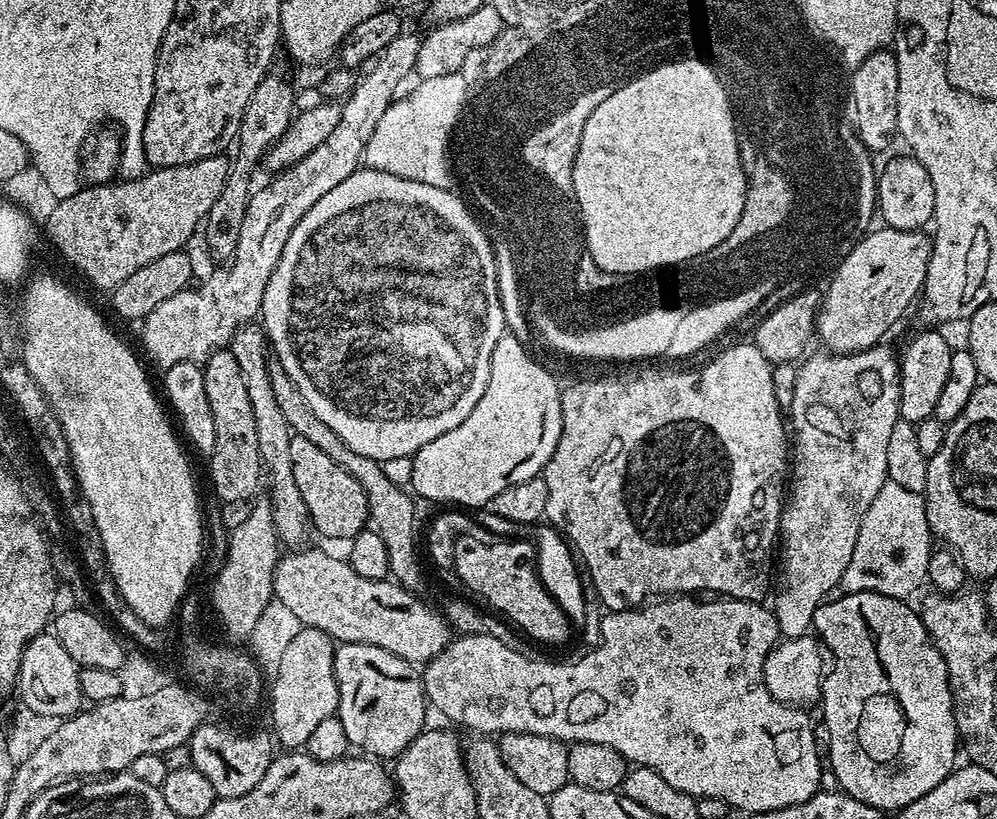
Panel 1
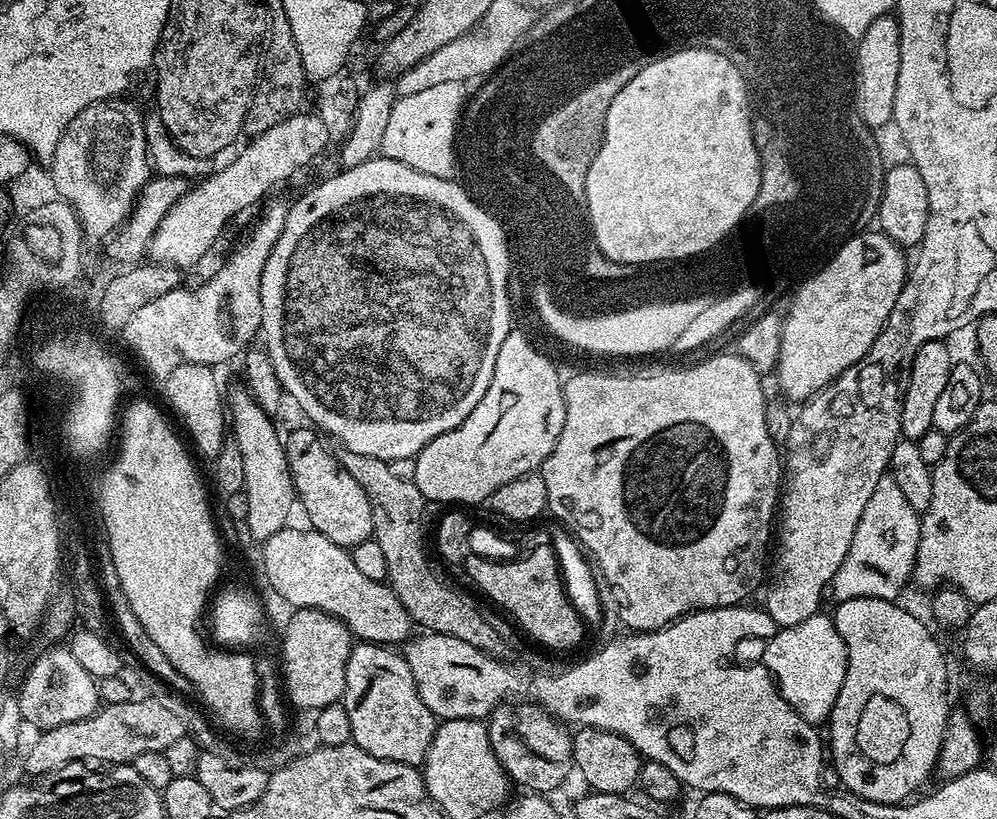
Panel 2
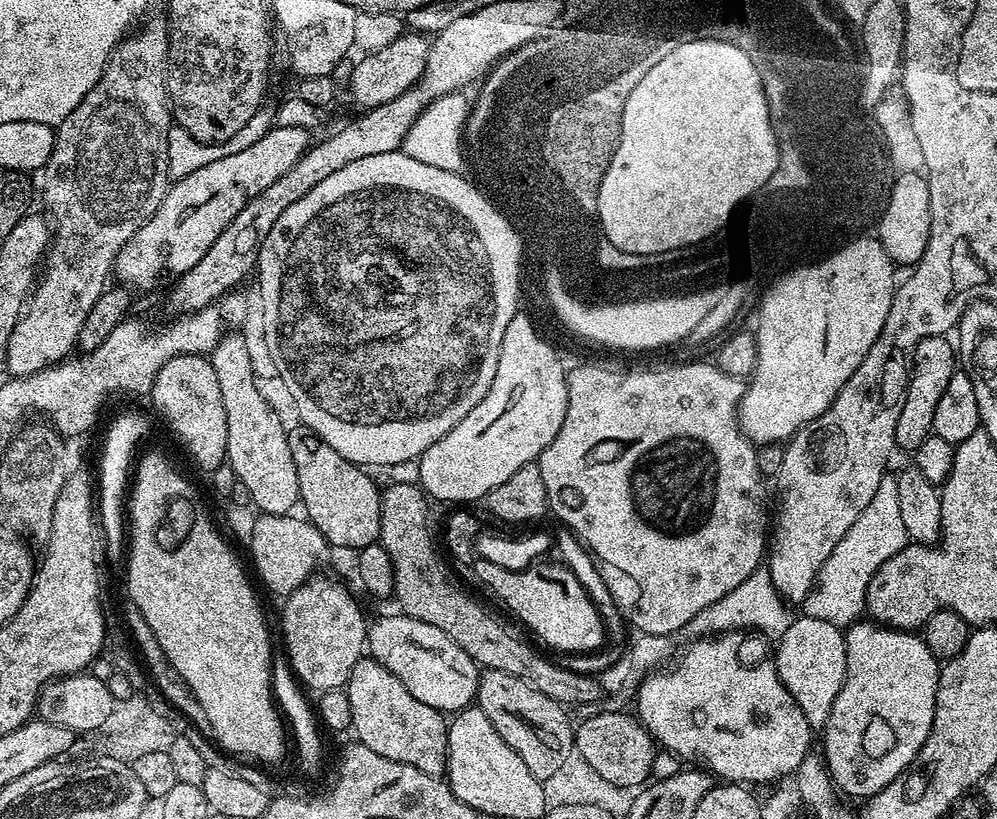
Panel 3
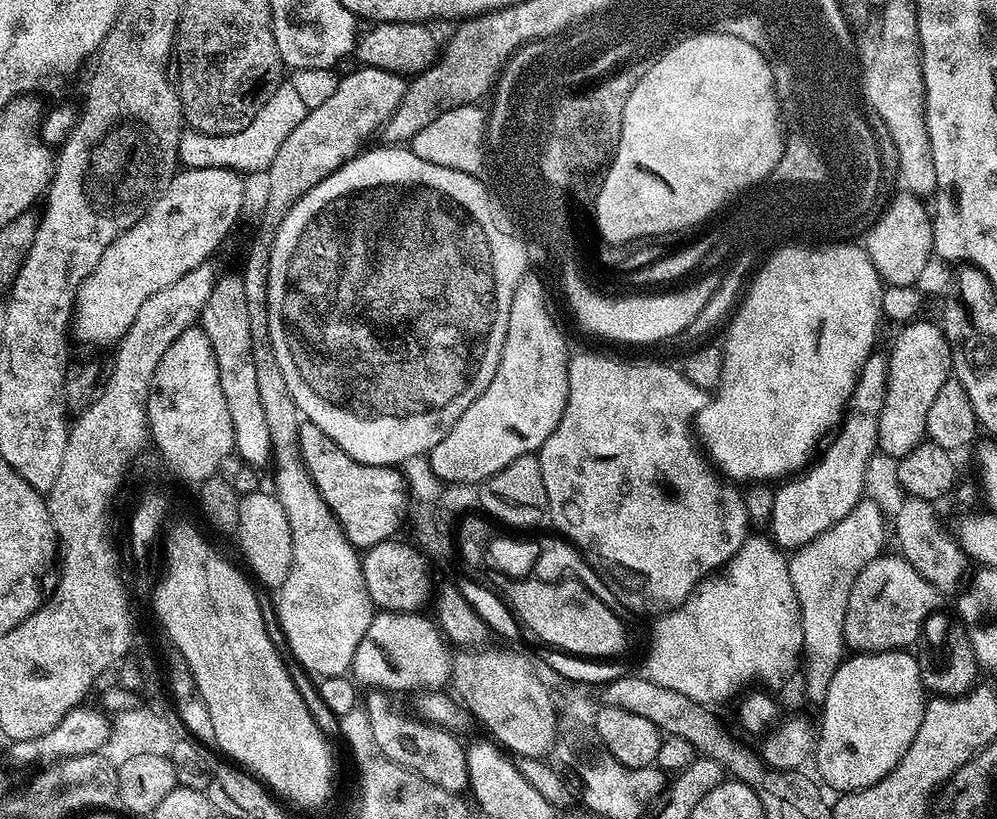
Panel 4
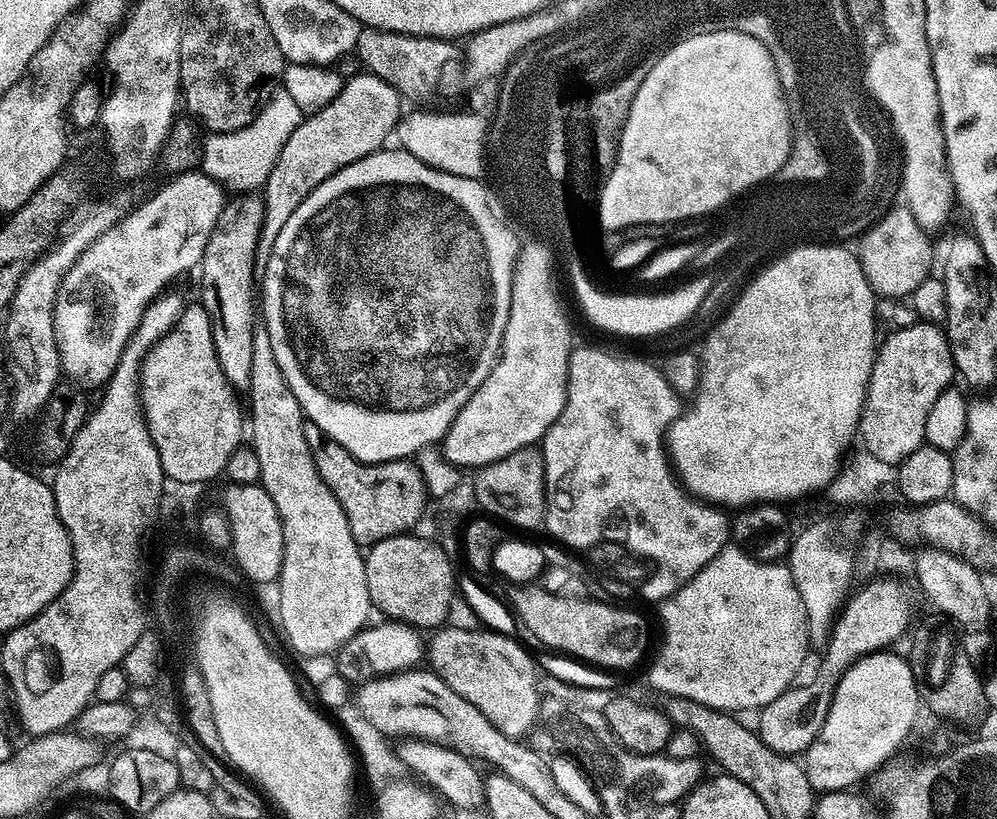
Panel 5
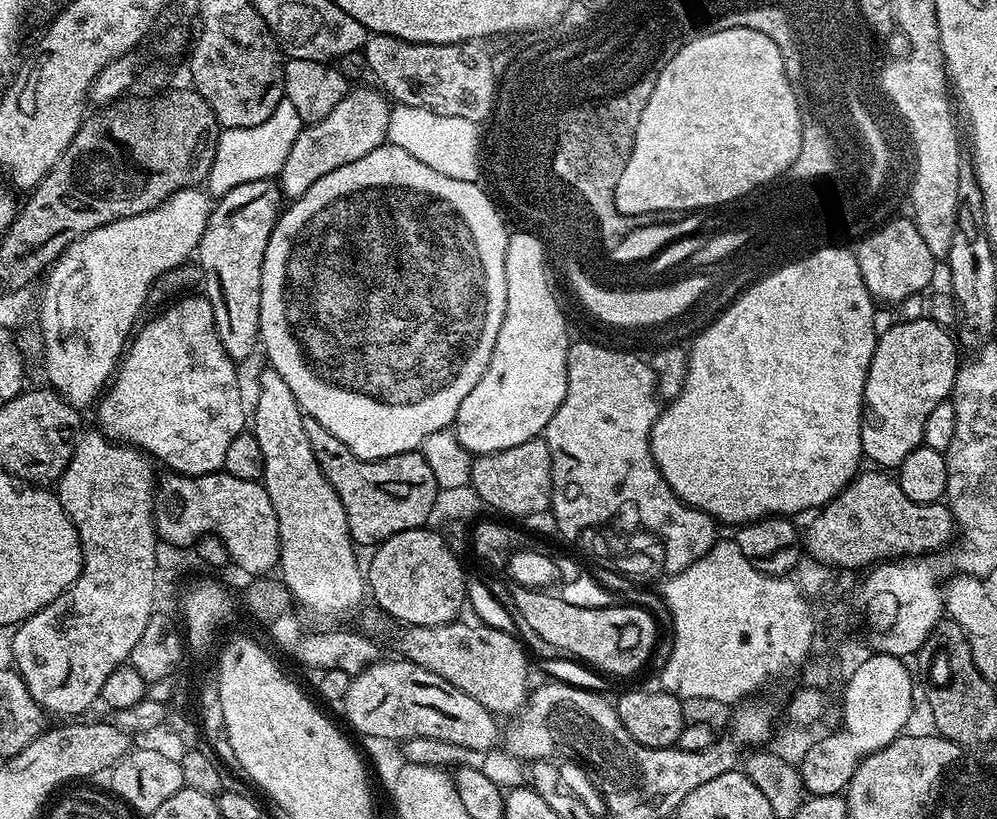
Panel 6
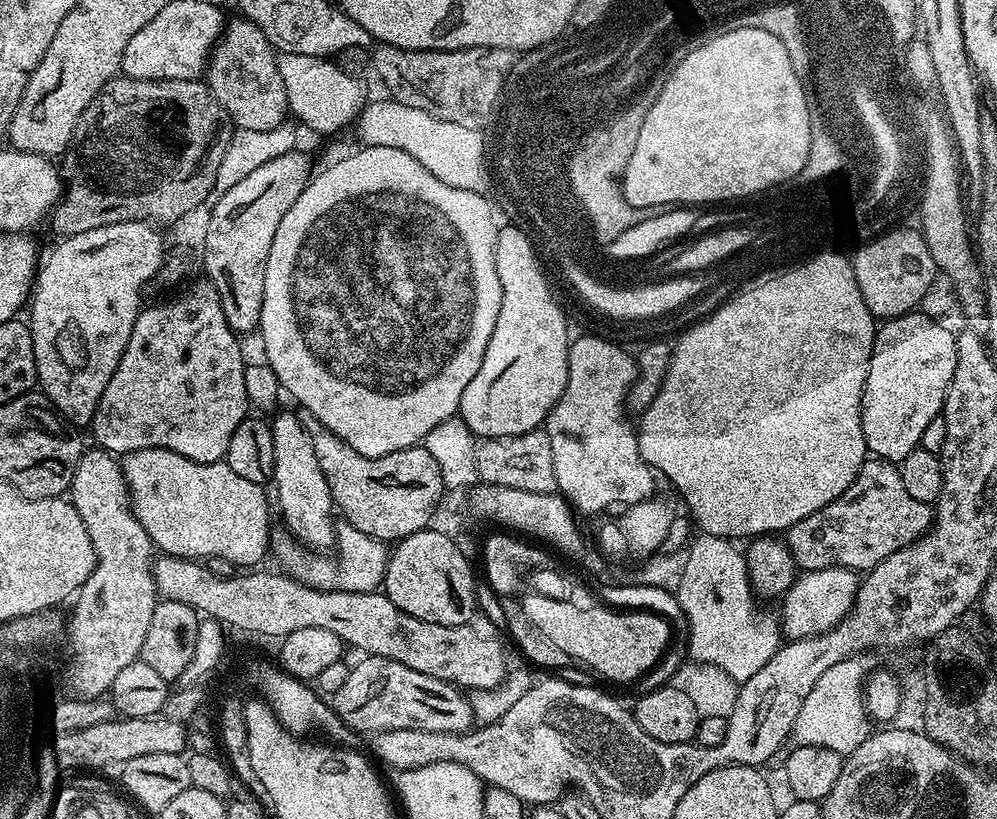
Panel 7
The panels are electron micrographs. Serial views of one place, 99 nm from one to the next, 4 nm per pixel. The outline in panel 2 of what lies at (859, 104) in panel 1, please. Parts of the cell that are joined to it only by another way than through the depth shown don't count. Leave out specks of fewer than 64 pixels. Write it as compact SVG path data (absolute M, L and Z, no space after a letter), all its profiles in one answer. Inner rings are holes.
M895 15L874 18L864 28L865 34L856 48L856 75L859 77L861 116L868 128L879 130L893 123L894 94L898 90L898 66L902 66L900 21Z

